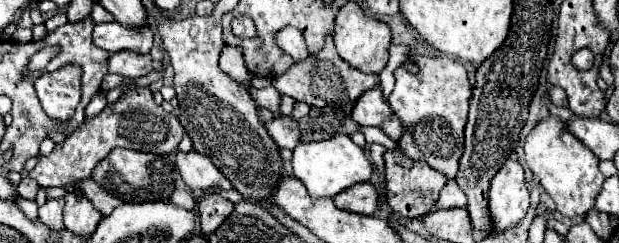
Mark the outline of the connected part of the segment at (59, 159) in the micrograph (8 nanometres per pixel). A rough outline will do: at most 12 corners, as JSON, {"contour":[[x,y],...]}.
{"contour":[[148,87],[56,143],[42,187],[90,179],[116,147],[174,155],[184,127]]}

